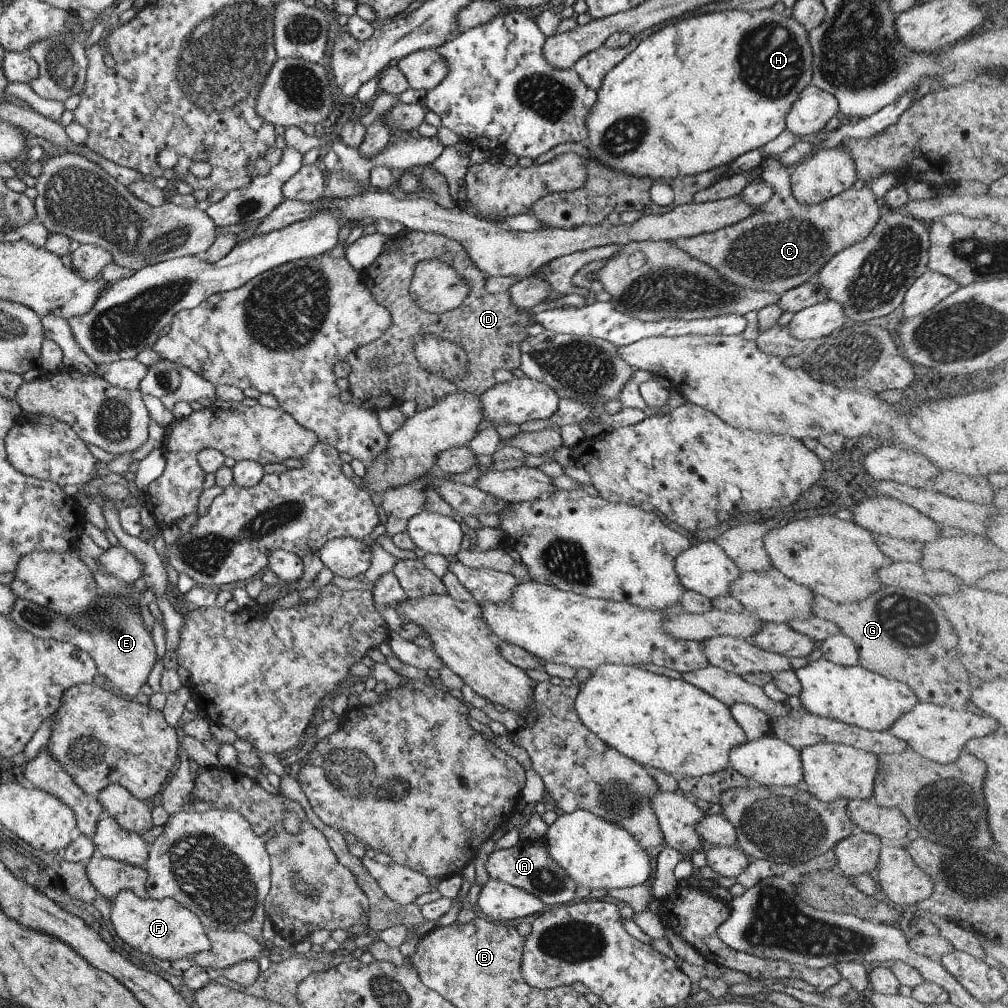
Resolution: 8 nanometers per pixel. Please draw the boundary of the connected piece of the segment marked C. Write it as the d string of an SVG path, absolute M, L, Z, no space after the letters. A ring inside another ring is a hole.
M768 158L762 162L763 172L761 181L774 186L774 194L762 207L759 207L750 218L742 220L735 225L726 226L715 232L692 236L691 238L678 238L674 244L688 252L692 258L708 264L716 270L726 282L758 292L770 292L782 295L788 290L797 288L806 282L812 281L821 268L842 250L864 241L871 234L874 226L880 221L883 209L878 206L877 197L872 190L859 185L838 194L818 204L802 204L794 198L791 192L789 176L791 171L784 168L779 160Z

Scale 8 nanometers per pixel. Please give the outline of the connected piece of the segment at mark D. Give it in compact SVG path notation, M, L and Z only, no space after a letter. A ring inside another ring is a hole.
M407 231L406 238L404 238L404 242L402 242L402 250L398 250L398 252L394 252L392 248L388 248L386 252L382 251L380 256L376 259L376 261L369 267L366 268L366 274L370 274L368 276L368 280L364 280L366 282L366 288L370 290L370 294L372 294L372 298L380 304L380 306L384 306L388 312L390 312L390 318L392 318L393 325L391 328L388 328L380 338L377 340L374 340L372 343L360 346L359 348L356 348L355 350L352 350L352 353L348 354L346 356L346 362L348 363L348 366L350 366L350 374L348 374L348 382L350 382L349 390L352 392L352 400L351 404L356 404L356 406L360 406L360 408L366 408L366 410L376 410L380 411L382 408L391 408L393 406L400 406L404 402L408 402L408 400L412 400L412 402L417 403L417 411L420 412L422 410L427 410L428 408L431 408L432 406L435 406L446 394L452 394L452 392L474 392L474 394L479 394L480 396L486 392L486 390L489 390L492 386L495 386L495 378L493 377L494 372L496 372L499 369L505 369L507 371L511 371L514 369L518 369L520 367L520 344L526 340L526 338L529 338L528 334L526 334L526 328L528 326L534 326L534 320L532 320L532 316L528 315L528 312L522 312L520 308L516 308L514 304L512 304L512 300L510 300L510 296L508 296L508 292L502 292L502 293L496 293L496 294L489 294L484 290L484 284L486 284L486 280L488 280L488 276L484 274L480 274L478 268L474 266L472 259L470 259L470 256L466 252L465 248L458 242L452 239L448 239L443 235L438 235L435 233L426 233L421 231ZM426 260L440 260L440 262L444 262L444 264L449 264L449 266L452 266L456 272L458 272L458 276L460 278L464 278L464 282L468 284L468 288L470 288L470 292L468 292L468 298L464 298L464 302L458 306L458 308L454 308L454 310L448 310L448 312L444 312L442 314L435 314L435 313L429 313L426 312L412 299L412 296L410 296L410 284L412 284L412 278L414 273L414 266L416 266L417 263L424 262ZM420 334L436 334L438 338L442 338L442 340L450 340L450 342L456 342L456 344L460 344L462 348L464 348L464 352L466 352L466 358L470 358L470 364L472 362L476 362L476 364L480 364L478 368L478 374L480 376L472 376L472 366L470 366L470 372L469 372L469 360L468 360L468 375L464 376L462 380L456 380L456 382L450 382L450 380L446 380L446 378L439 378L438 374L432 374L432 372L428 373L420 364L418 363L418 360L416 359L416 354L413 352L413 344L414 344L414 338L416 336L420 336ZM374 358L380 358L382 360L382 366L371 366L371 360L374 360Z

